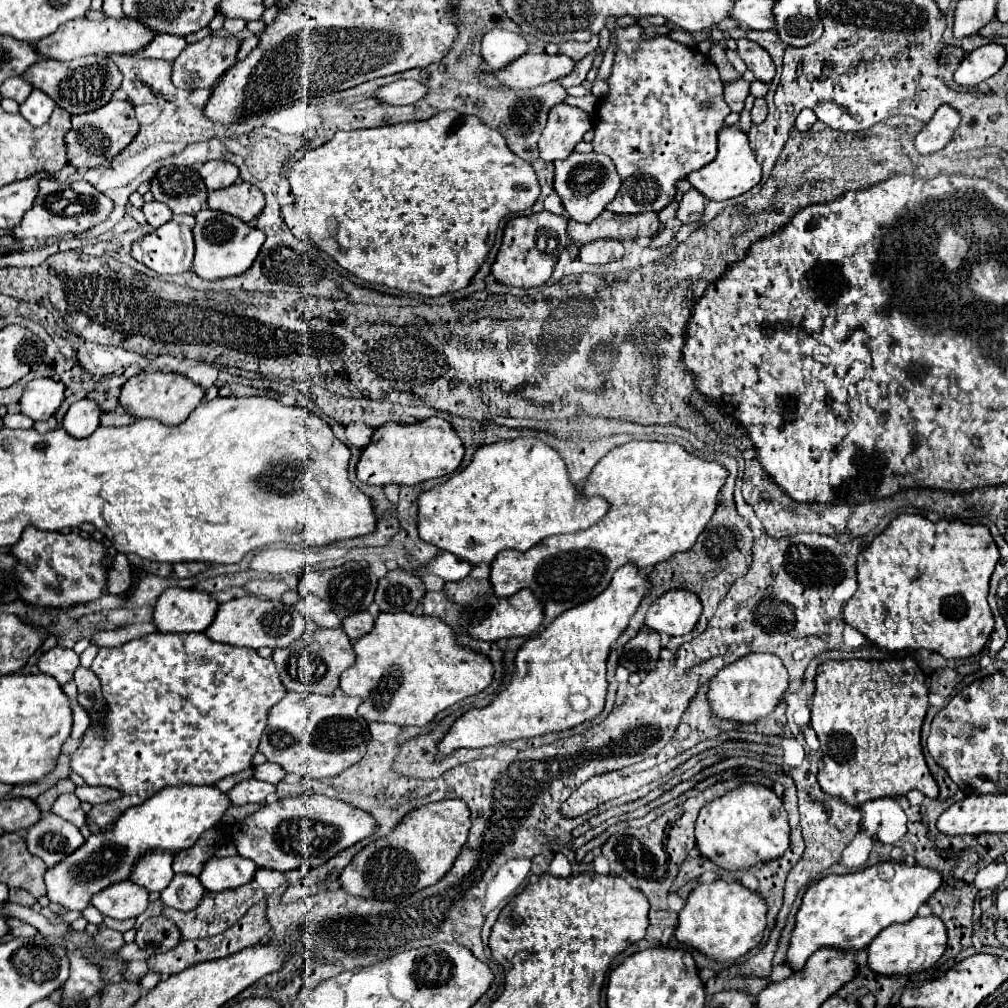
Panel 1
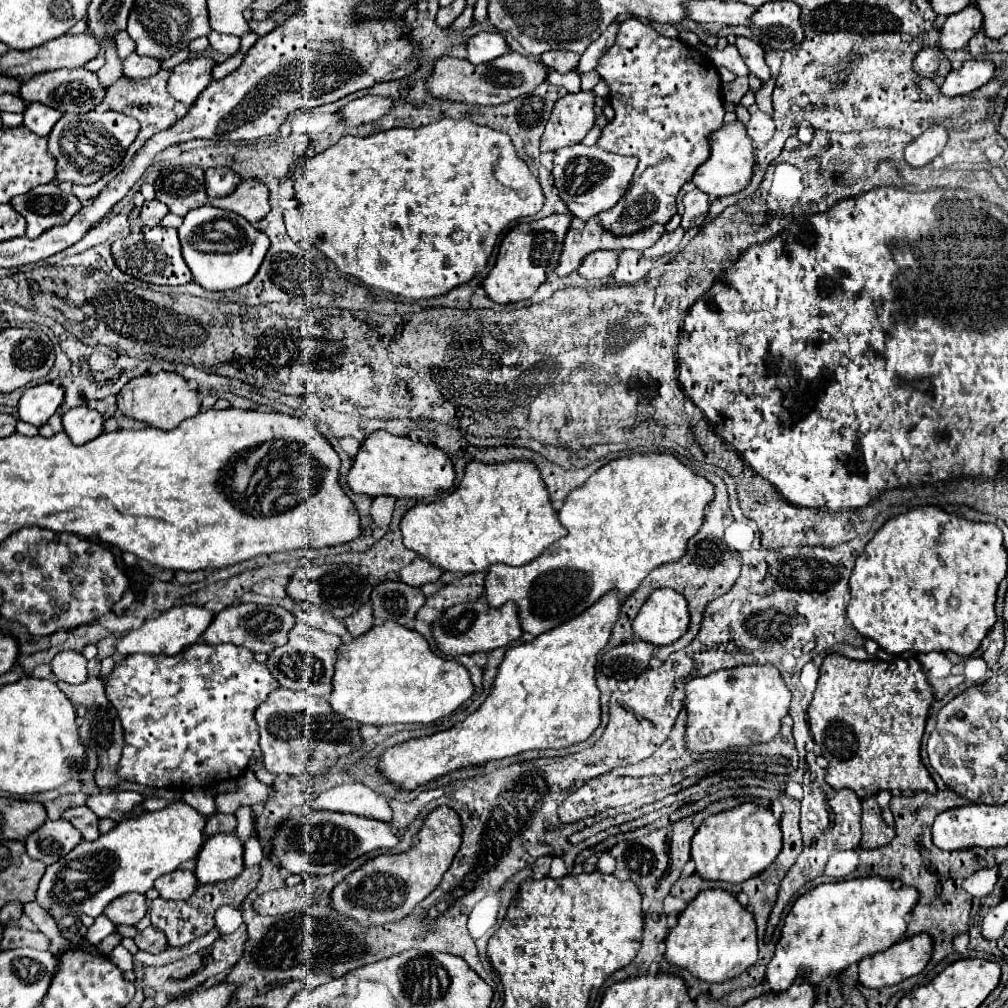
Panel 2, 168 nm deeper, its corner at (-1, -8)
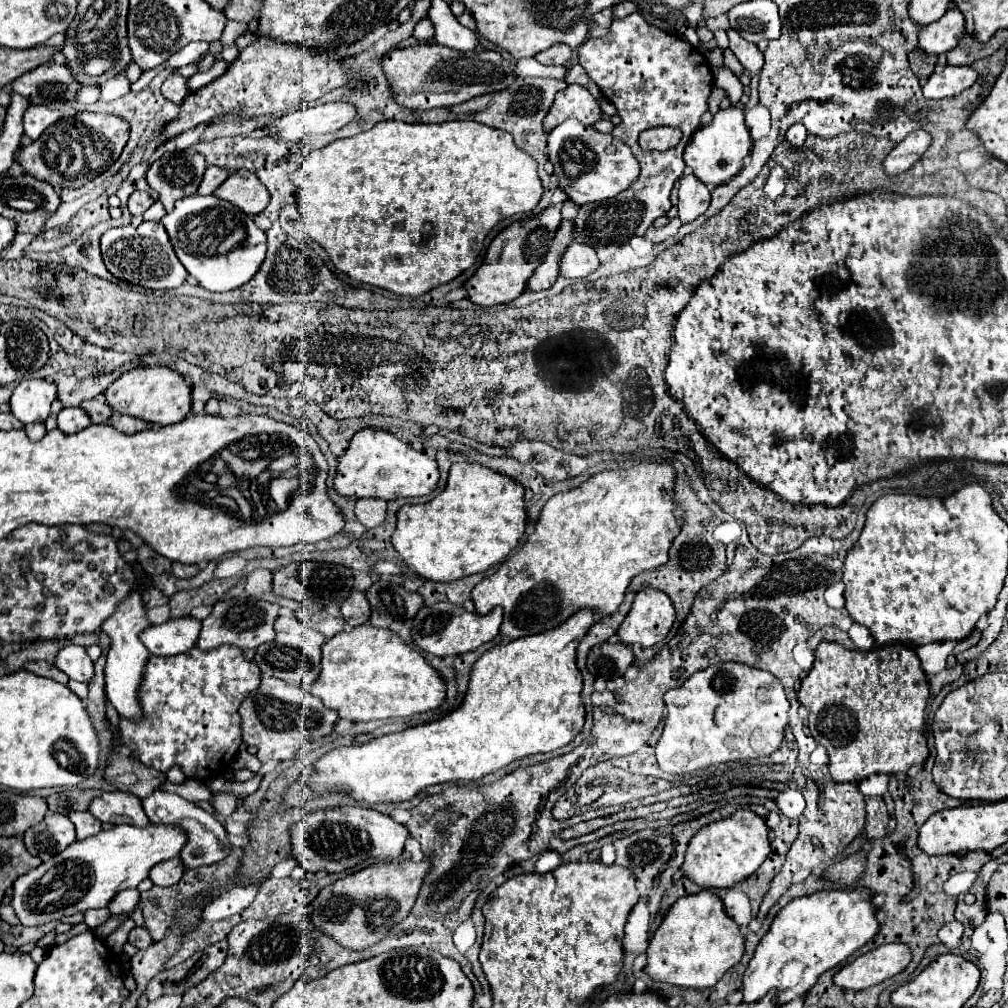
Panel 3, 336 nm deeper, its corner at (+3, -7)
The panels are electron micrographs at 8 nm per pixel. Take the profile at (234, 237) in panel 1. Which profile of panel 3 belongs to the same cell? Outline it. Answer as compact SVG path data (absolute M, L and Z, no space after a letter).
M192 195L162 217L170 243L186 271L208 291L232 291L248 283L266 257L266 233L244 211L214 195Z

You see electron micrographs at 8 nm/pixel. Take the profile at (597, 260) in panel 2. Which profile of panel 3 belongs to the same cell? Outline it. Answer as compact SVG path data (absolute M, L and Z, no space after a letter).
M572 241L560 259L560 275L566 279L588 277L598 267L596 251L590 245Z

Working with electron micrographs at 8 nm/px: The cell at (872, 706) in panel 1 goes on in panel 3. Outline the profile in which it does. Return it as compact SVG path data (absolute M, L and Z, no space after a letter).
M822 641L816 651L812 669L802 677L798 689L798 701L810 711L808 727L812 737L826 747L830 755L830 775L838 783L856 781L874 773L908 773L912 765L924 765L928 759L928 747L924 737L924 709L928 705L930 689L926 675L920 667L920 659L910 645L894 643L876 647L870 651L846 649L832 641Z

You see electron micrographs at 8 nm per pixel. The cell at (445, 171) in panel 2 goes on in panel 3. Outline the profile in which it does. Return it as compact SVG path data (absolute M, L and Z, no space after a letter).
M380 121L370 131L364 131L350 139L336 139L330 145L312 151L300 165L300 169L292 175L292 181L296 185L298 207L304 219L306 233L330 255L334 267L360 283L368 283L402 297L420 297L430 289L458 277L464 269L474 265L486 235L500 219L506 219L516 213L530 213L542 197L542 183L538 177L536 161L514 145L510 133L476 121L446 121L442 125L424 125L424 123L408 125L404 121Z

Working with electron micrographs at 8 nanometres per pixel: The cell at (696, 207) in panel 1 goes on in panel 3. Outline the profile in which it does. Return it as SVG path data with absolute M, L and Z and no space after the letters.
M682 175L678 179L678 217L682 223L694 221L710 205L710 189L702 185L696 175Z

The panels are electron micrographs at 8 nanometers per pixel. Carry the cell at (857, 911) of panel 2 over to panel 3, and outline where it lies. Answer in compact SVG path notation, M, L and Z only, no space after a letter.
M860 887L850 891L818 891L790 901L772 921L744 971L740 987L744 995L742 1001L754 1003L772 989L776 991L776 1003L780 1005L806 995L824 971L846 961L878 933L880 923L874 913L876 909L872 905L870 891Z

